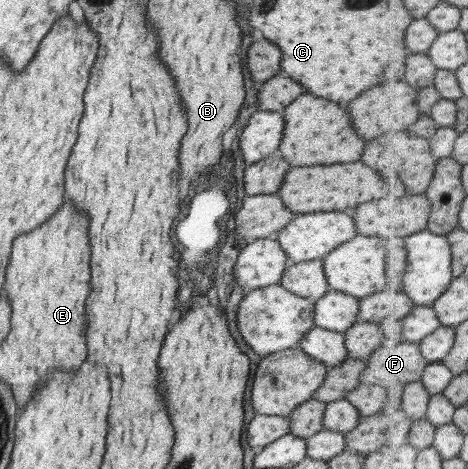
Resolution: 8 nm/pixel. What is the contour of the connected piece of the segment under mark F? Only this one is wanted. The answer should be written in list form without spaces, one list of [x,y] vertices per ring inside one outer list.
[[[392,337],[366,359],[366,371],[360,381],[367,382],[368,385],[393,386],[395,390],[400,391],[403,385],[420,381],[429,364],[430,360],[421,353],[419,343]]]

